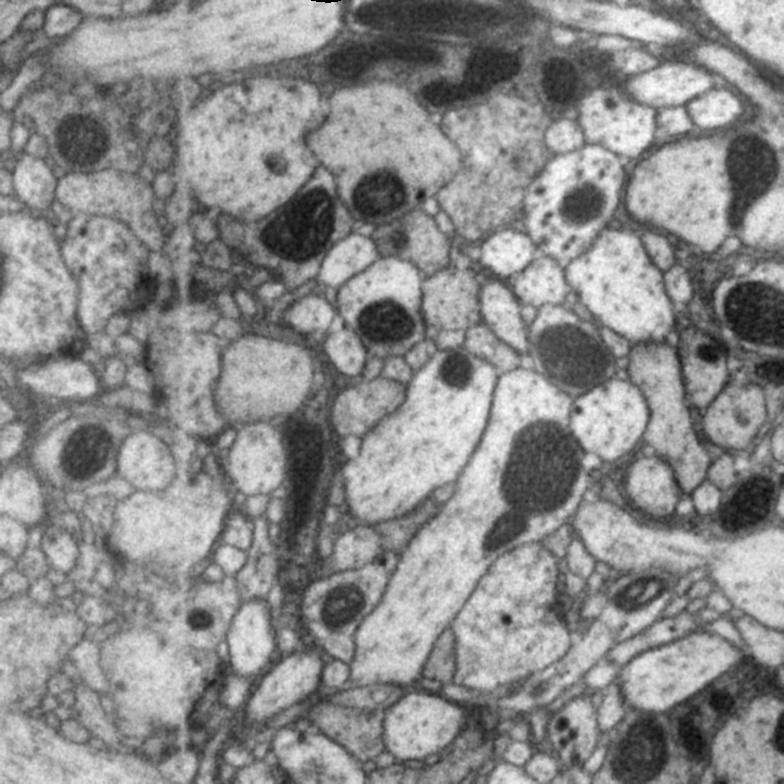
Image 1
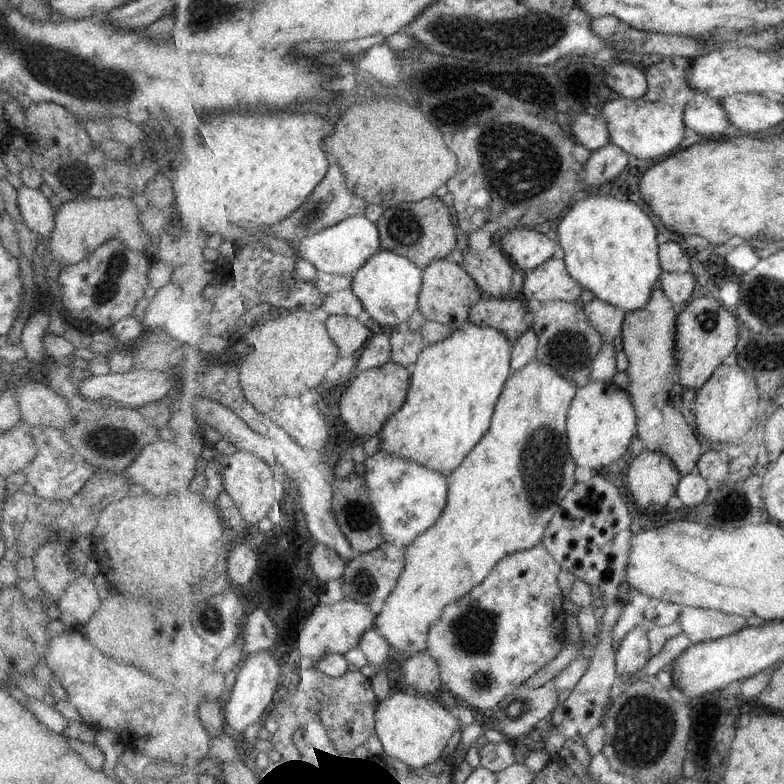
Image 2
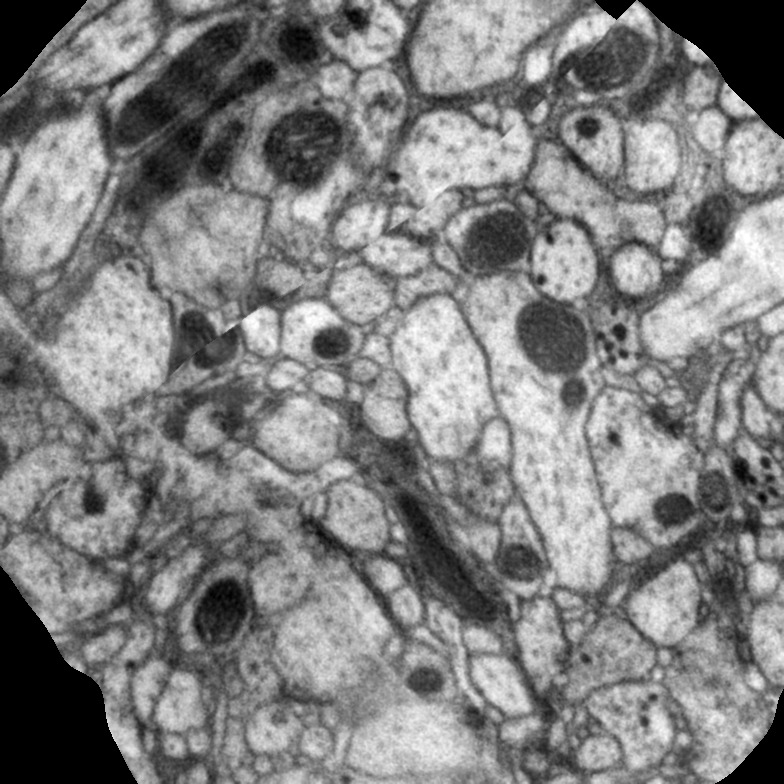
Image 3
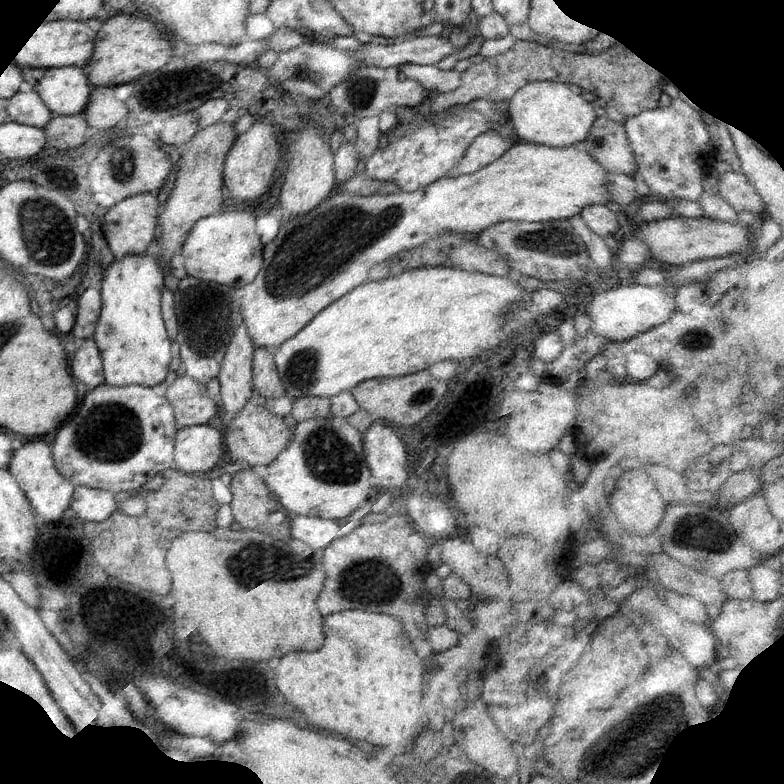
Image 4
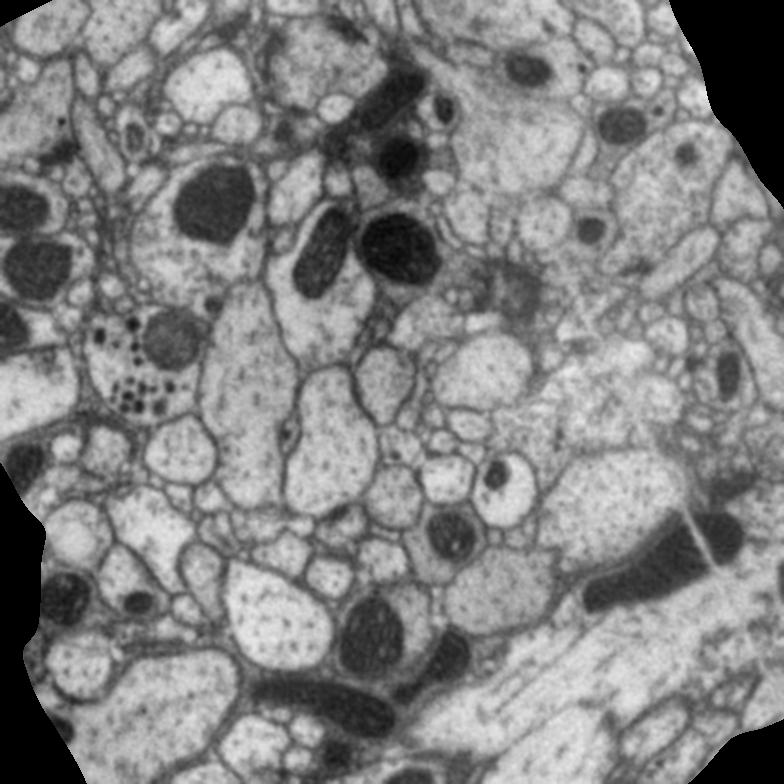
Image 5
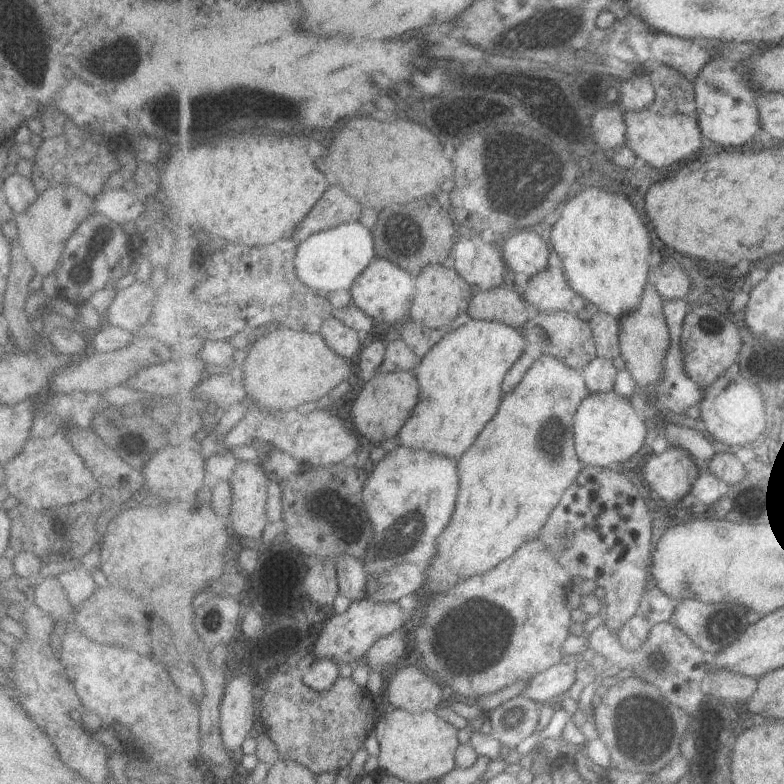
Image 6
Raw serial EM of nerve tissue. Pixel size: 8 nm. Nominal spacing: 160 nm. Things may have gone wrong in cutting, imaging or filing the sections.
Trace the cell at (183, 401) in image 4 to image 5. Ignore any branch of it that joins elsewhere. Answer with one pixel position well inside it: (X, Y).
(287, 555)

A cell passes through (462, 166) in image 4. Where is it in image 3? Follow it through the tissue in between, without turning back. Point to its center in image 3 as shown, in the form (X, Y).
(630, 546)

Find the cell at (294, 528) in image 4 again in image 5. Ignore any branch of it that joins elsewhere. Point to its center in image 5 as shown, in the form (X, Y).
(503, 491)

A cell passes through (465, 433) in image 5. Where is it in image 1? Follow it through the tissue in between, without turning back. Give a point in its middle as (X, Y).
(346, 349)

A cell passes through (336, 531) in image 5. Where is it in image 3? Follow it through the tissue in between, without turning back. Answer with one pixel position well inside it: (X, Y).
(410, 289)

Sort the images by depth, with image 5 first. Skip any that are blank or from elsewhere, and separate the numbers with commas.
5, 6, 2, 3, 1, 4

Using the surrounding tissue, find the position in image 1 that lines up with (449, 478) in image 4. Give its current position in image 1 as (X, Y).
(296, 348)

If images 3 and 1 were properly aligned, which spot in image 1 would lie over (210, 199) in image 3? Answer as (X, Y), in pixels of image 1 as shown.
(419, 127)

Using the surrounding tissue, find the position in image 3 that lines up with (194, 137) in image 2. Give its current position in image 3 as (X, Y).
(51, 356)

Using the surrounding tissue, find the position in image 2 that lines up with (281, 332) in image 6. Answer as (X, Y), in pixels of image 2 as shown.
(285, 318)

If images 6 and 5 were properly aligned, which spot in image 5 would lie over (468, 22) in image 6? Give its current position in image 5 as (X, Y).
(490, 757)

